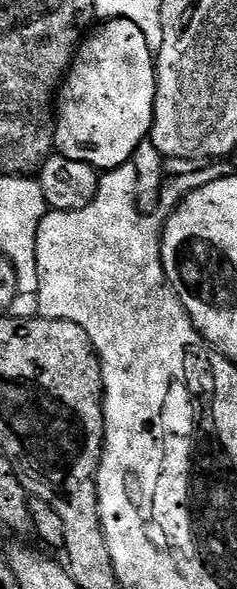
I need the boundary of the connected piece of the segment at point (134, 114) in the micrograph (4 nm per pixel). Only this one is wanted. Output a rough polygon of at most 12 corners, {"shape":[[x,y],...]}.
{"shape":[[134,21],[81,42],[55,150],[107,173],[149,138],[156,61]]}

